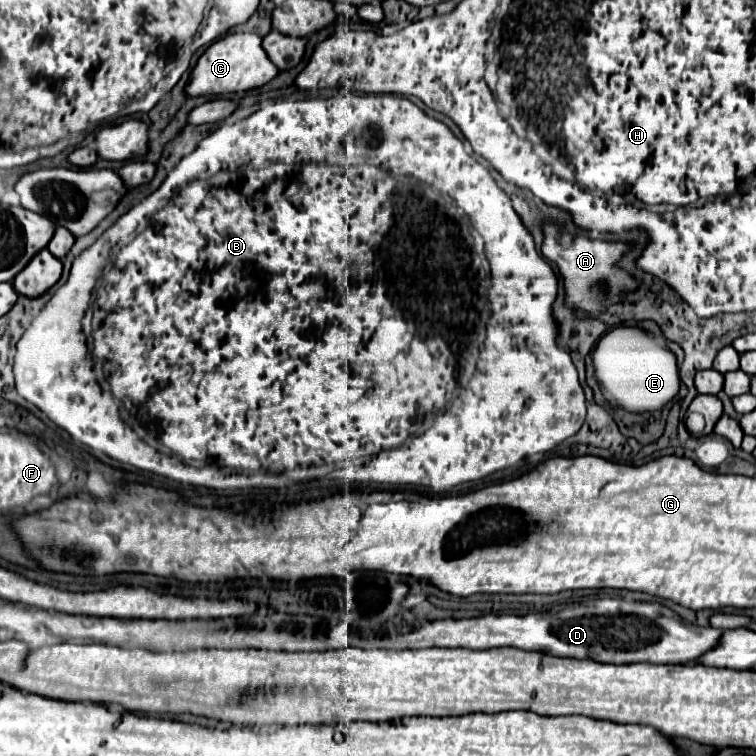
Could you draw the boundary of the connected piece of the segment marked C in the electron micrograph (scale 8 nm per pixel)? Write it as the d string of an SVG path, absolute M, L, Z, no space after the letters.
M235 32L225 38L213 42L203 56L197 60L197 66L191 74L191 80L185 88L189 96L201 94L229 94L229 92L245 92L251 88L259 88L277 76L277 66L269 60L261 46L261 36L253 32Z

